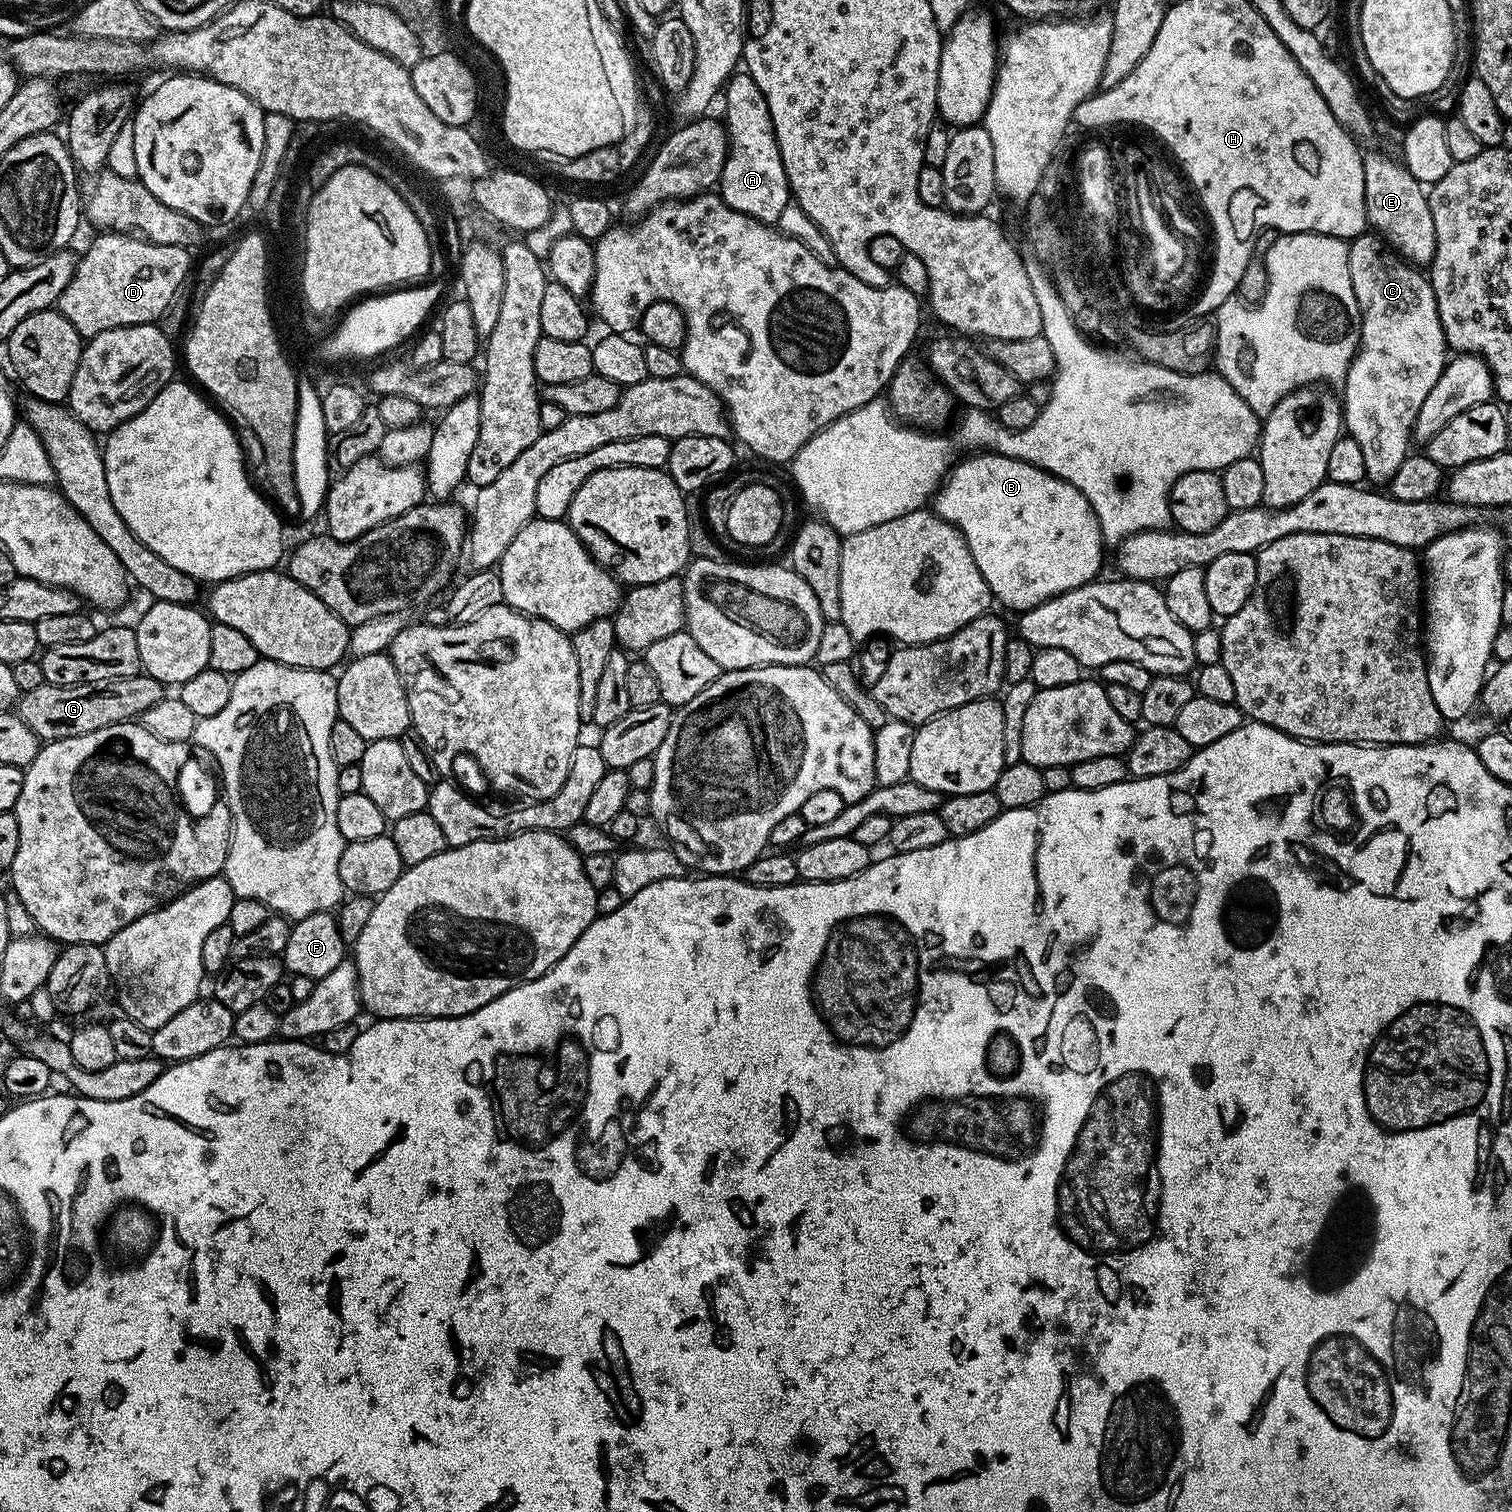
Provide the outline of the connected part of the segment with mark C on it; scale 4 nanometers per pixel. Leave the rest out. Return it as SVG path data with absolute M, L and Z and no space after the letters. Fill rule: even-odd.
M1349 248L1348 261L1350 262L1350 282L1354 286L1354 298L1358 298L1358 310L1360 311L1360 349L1356 351L1356 356L1348 368L1348 377L1342 381L1342 389L1344 388L1342 424L1347 435L1352 436L1354 442L1358 442L1358 447L1362 449L1366 461L1367 479L1373 480L1373 482L1371 481L1373 485L1384 486L1394 478L1394 470L1398 470L1398 466L1402 466L1402 462L1410 454L1408 440L1413 439L1412 427L1418 418L1418 410L1422 410L1422 402L1426 402L1426 394L1430 394L1430 390L1434 390L1434 382L1438 382L1438 378L1444 373L1444 365L1450 359L1450 349L1442 330L1442 322L1438 314L1438 302L1434 298L1431 279L1425 273L1423 276L1420 273L1423 271L1419 267L1413 266L1408 260L1398 256L1392 248L1386 252L1354 252Z

